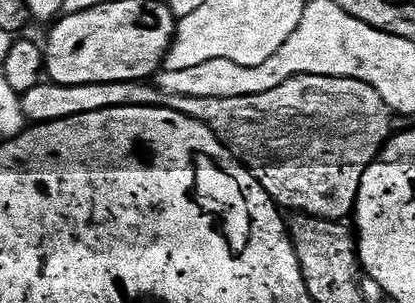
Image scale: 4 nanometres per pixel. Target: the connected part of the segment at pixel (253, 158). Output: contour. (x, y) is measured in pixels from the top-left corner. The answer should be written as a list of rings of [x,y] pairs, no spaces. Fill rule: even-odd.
[[[300,73],[297,77],[292,77],[283,83],[279,83],[279,87],[271,87],[271,91],[263,91],[259,95],[232,97],[231,99],[199,99],[191,95],[171,95],[157,88],[156,84],[144,81],[120,81],[119,83],[95,83],[94,85],[54,85],[52,83],[42,83],[31,87],[31,91],[20,94],[20,98],[21,110],[26,122],[39,125],[48,121],[58,121],[59,119],[67,119],[68,117],[83,115],[91,111],[103,111],[104,109],[114,109],[115,107],[151,107],[152,105],[159,105],[162,109],[179,111],[183,115],[187,115],[191,119],[195,119],[199,123],[206,125],[225,144],[226,151],[251,170],[253,178],[265,188],[267,195],[272,197],[282,210],[288,211],[288,209],[293,209],[292,211],[307,213],[310,217],[322,217],[323,219],[331,219],[332,221],[345,221],[348,218],[348,213],[350,216],[354,212],[357,196],[359,195],[359,187],[363,183],[363,175],[370,163],[377,160],[382,149],[385,148],[386,141],[391,136],[391,111],[387,107],[387,103],[383,103],[383,99],[379,95],[379,91],[375,91],[375,87],[371,87],[359,79],[343,79],[342,77],[328,77],[327,75],[303,75]]]

